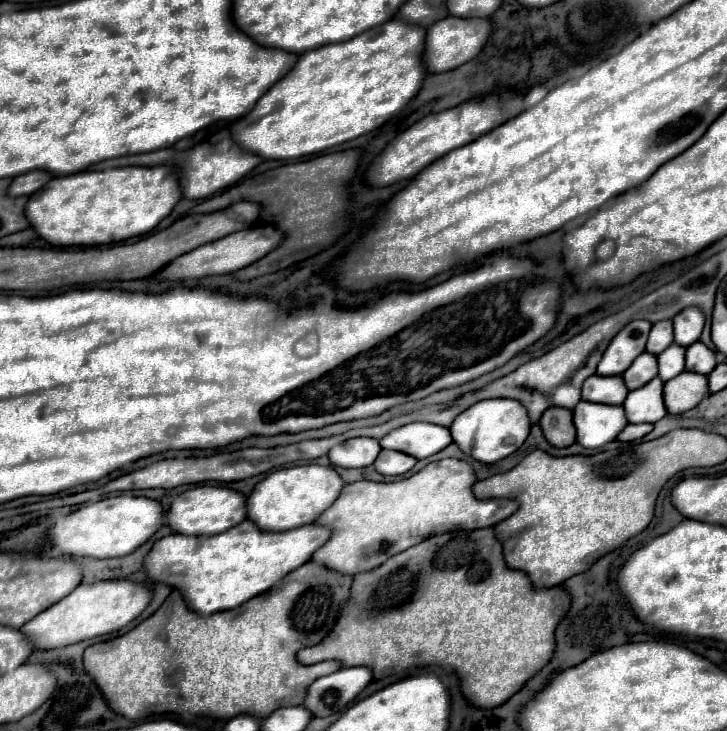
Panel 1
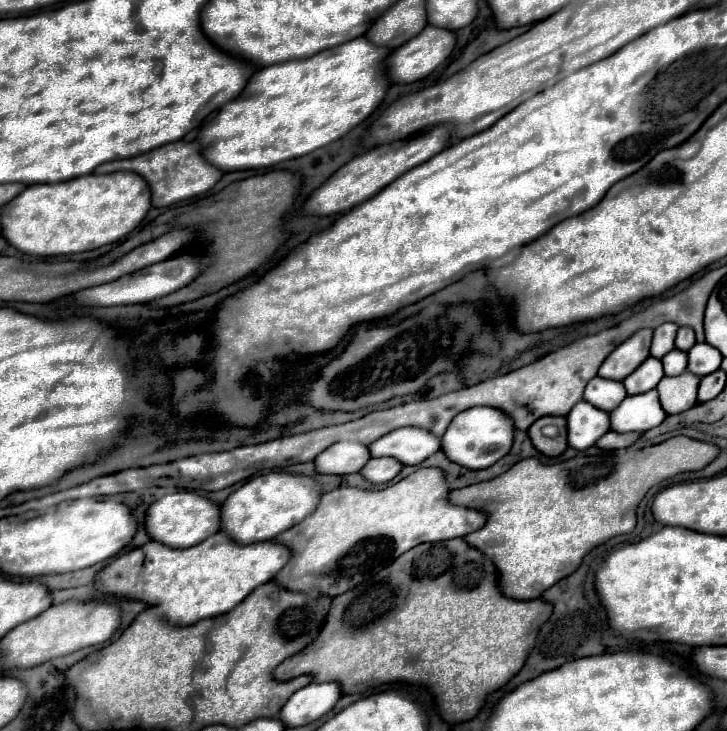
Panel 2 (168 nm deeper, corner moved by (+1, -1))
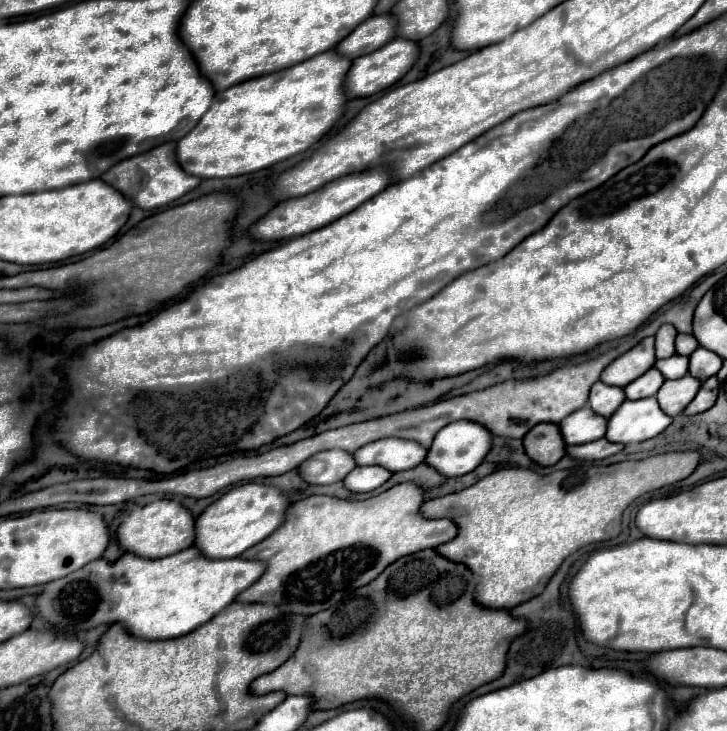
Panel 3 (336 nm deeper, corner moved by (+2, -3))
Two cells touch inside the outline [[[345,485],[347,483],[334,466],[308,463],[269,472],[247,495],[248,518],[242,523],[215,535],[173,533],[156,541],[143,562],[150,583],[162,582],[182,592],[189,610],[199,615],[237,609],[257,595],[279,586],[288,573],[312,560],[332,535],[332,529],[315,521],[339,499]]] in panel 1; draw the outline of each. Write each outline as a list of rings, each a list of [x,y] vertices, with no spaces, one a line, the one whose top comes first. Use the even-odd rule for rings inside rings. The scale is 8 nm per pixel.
[[[304,464],[275,469],[268,473],[247,495],[247,513],[264,531],[289,531],[318,520],[339,499],[347,483],[334,466]]]
[[[247,519],[235,527],[215,535],[183,535],[173,533],[156,541],[145,558],[144,569],[150,583],[162,582],[182,592],[189,610],[208,616],[211,613],[237,609],[257,595],[263,595],[279,586],[288,573],[304,566],[331,538],[332,529],[315,522],[289,531],[264,531]]]

